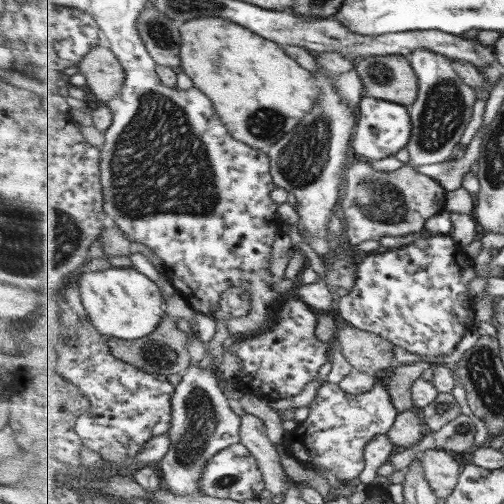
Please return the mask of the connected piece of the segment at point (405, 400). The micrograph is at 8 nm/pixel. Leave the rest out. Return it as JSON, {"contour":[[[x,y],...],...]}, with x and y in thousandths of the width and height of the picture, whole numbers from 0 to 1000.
{"contour":[[[837,716],[821,720],[806,736],[792,730],[772,746],[770,772],[780,792],[780,802],[796,819],[821,812],[817,788],[817,762],[839,746],[839,738],[855,730],[855,720]]]}

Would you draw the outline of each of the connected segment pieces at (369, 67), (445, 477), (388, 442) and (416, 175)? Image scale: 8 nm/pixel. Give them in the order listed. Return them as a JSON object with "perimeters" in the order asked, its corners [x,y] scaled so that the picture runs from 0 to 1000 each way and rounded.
{"perimeters":[[[[800,109],[732,111],[704,121],[704,141],[722,163],[722,190],[748,192],[750,196],[784,200],[815,212],[833,190],[833,159],[817,123]]],[[[851,891],[825,911],[839,921],[843,948],[871,992],[887,992],[899,982],[917,938],[911,917],[895,901],[879,891]]],[[[770,859],[738,869],[726,883],[722,907],[726,915],[726,933],[716,940],[712,956],[730,964],[748,948],[748,933],[760,921],[774,919],[776,905],[788,895],[786,881],[774,871]]],[[[710,313],[692,331],[687,357],[696,367],[679,405],[687,440],[685,472],[704,486],[762,468],[808,468],[835,460],[859,431],[885,417],[889,379],[855,349],[827,341],[813,325],[784,339],[748,339],[736,319]]]]}

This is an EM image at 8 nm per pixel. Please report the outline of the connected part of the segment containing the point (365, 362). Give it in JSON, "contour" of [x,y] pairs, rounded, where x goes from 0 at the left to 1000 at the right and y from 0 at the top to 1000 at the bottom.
{"contour":[[[685,637],[671,655],[679,700],[702,726],[704,736],[744,744],[786,720],[780,683],[766,671],[716,655]]]}

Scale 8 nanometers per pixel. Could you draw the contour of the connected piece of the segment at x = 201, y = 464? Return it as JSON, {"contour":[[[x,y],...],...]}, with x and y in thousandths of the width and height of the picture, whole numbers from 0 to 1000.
{"contour":[[[391,724],[365,740],[341,786],[341,831],[333,849],[337,895],[321,909],[321,960],[351,984],[403,982],[399,948],[411,917],[440,893],[480,877],[476,825],[458,810],[456,792],[442,782],[444,752],[423,726],[399,732]]]}

